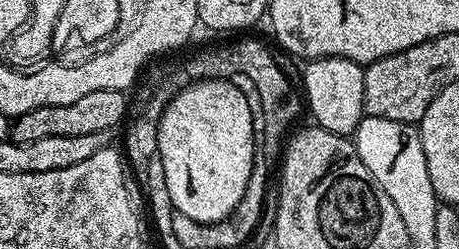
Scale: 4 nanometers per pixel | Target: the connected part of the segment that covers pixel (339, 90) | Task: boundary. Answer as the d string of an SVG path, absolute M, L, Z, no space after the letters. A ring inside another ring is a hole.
M313 58L304 70L304 90L302 98L306 103L306 110L312 113L311 121L335 134L345 136L355 135L356 129L362 125L366 115L364 113L364 66L358 62L351 62L345 58Z

